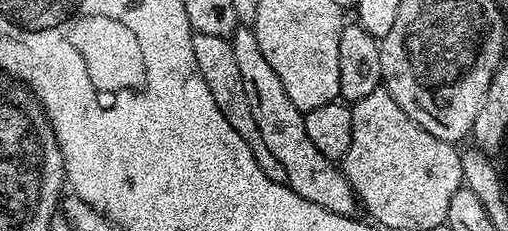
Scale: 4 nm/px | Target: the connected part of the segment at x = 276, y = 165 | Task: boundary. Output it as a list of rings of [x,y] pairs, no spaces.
[[[195,33],[192,37],[194,46],[194,58],[198,58],[198,70],[206,82],[206,87],[210,89],[210,94],[214,97],[214,102],[218,102],[218,110],[222,110],[222,115],[238,134],[242,134],[244,141],[250,146],[258,166],[262,166],[262,174],[270,178],[270,182],[282,184],[286,181],[286,170],[274,154],[270,154],[266,142],[262,142],[262,134],[258,134],[258,126],[254,126],[254,114],[250,114],[250,105],[246,102],[246,93],[242,90],[242,70],[238,70],[238,65],[234,63],[234,50],[231,39],[227,36],[216,34]]]

